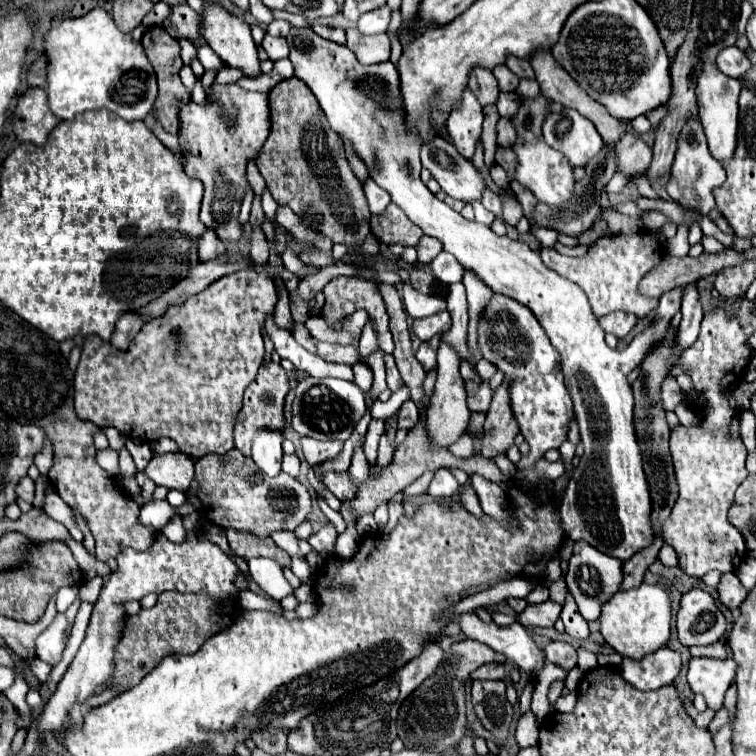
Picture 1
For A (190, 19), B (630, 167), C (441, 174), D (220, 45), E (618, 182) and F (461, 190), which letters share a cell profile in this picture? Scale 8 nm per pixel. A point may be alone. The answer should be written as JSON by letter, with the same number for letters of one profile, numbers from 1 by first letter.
{"A":1,"B":2,"C":3,"D":4,"E":5,"F":3}

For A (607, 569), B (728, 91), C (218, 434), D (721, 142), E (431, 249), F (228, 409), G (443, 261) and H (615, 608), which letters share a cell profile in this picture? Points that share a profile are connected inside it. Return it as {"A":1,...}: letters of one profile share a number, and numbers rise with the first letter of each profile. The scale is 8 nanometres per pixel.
{"A":1,"B":2,"C":3,"D":2,"E":4,"F":3,"G":5,"H":6}

